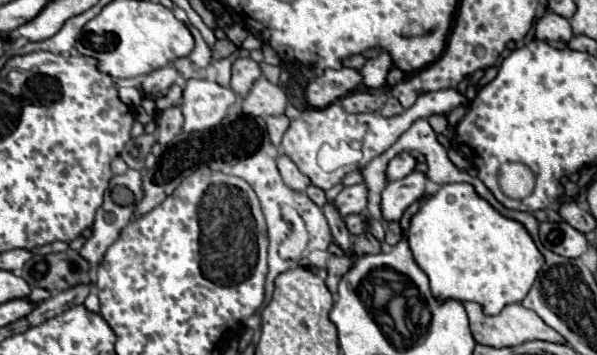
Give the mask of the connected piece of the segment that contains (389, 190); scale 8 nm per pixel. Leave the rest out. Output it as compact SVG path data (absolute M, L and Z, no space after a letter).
M412 172L406 178L388 182L386 190L382 192L382 216L384 220L400 220L404 210L418 202L426 192L428 176L424 172Z

